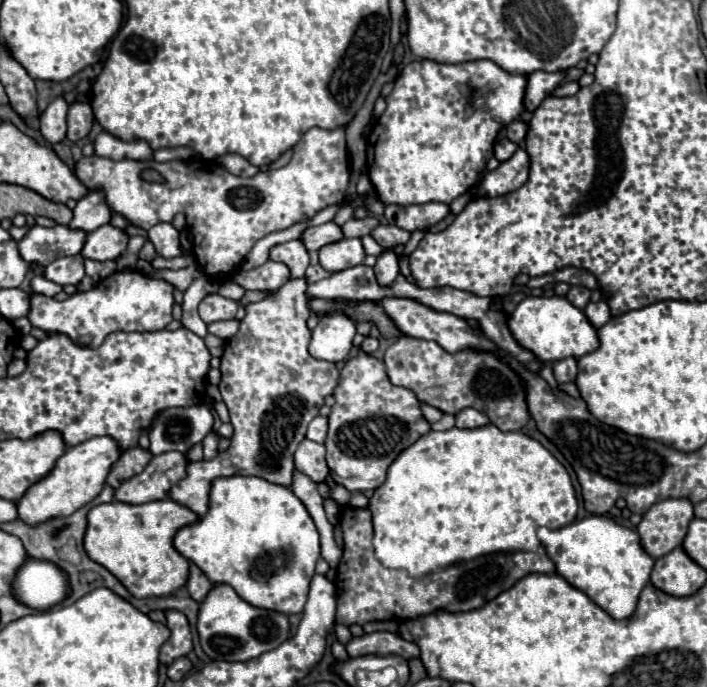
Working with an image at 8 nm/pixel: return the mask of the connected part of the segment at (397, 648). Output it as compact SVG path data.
M373 632L373 634L363 634L363 636L353 636L345 644L345 648L351 658L361 656L361 654L381 654L381 656L399 654L403 658L419 656L419 648L413 642L407 642L393 632Z

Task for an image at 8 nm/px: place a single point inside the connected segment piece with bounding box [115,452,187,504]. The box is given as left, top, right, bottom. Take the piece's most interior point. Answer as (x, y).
(153, 483)

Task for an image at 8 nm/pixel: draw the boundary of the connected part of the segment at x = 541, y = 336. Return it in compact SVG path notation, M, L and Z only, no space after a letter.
M526 296L507 318L513 338L525 350L531 350L543 362L555 362L563 358L579 358L593 352L599 346L597 330L591 326L583 310L575 308L565 296Z

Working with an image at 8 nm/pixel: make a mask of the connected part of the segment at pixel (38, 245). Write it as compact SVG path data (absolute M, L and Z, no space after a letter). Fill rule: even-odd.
M33 226L23 240L19 240L19 254L27 264L47 266L63 256L79 254L85 242L85 232L71 230L67 226L43 228Z

